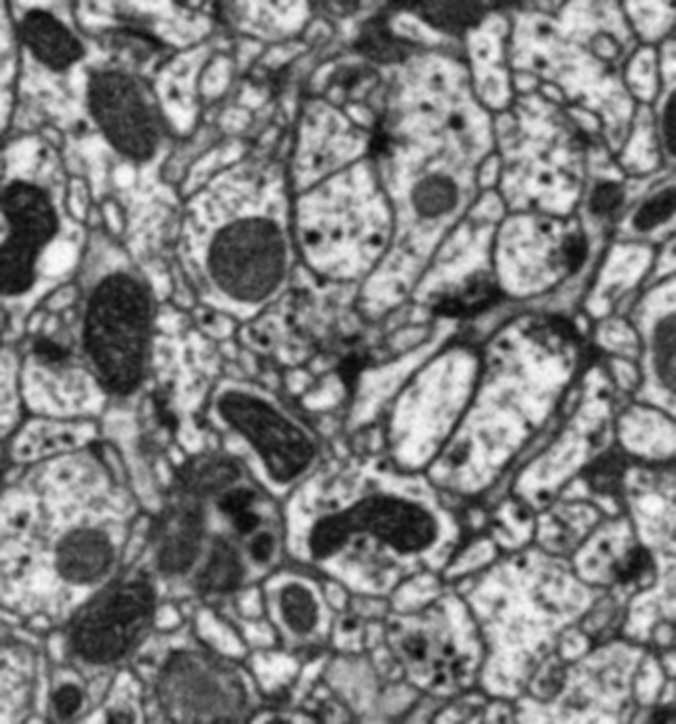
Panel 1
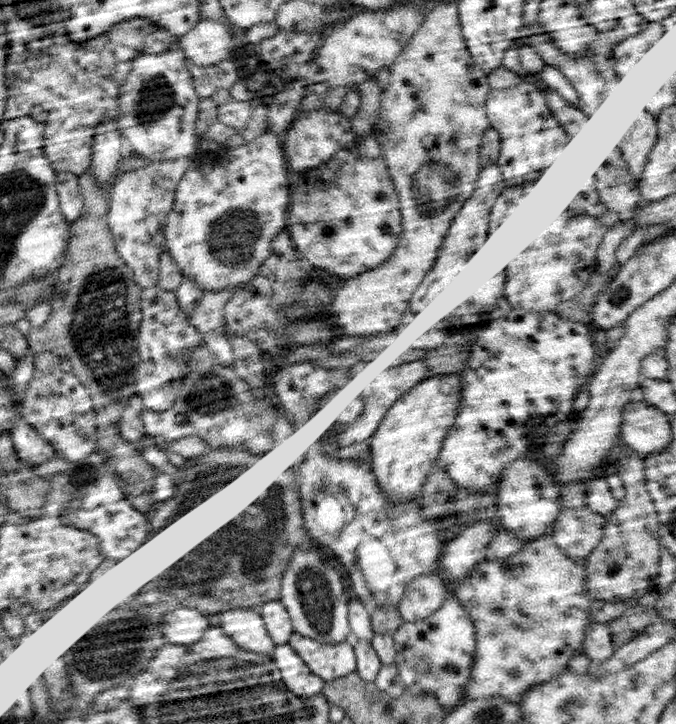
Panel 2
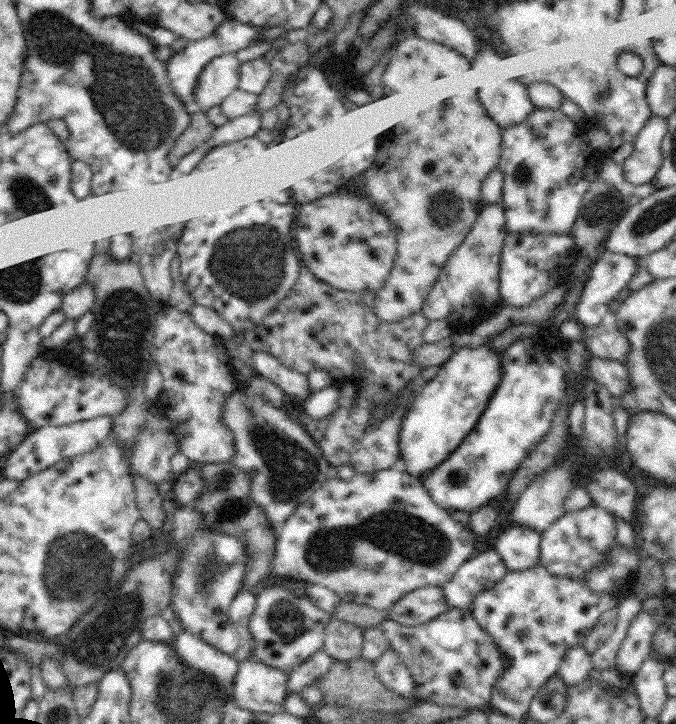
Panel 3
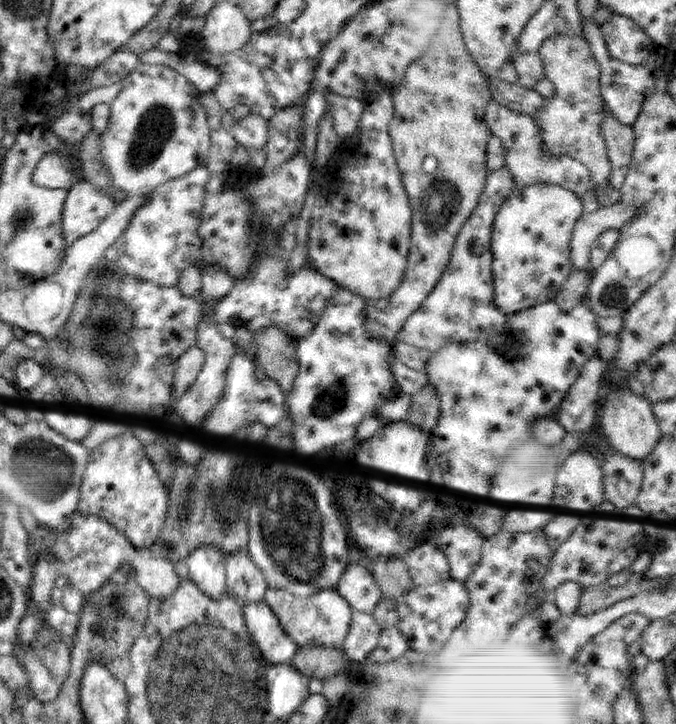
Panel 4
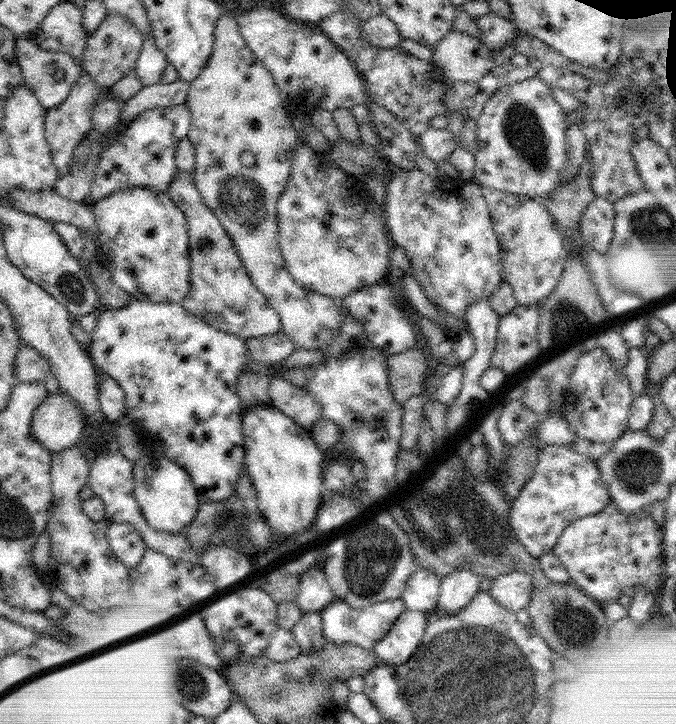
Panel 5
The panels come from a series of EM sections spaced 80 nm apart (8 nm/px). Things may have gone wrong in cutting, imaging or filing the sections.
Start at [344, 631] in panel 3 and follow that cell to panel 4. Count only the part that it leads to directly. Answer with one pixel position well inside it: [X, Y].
[364, 634]

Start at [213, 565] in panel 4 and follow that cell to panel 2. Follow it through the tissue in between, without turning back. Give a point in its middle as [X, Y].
[246, 628]

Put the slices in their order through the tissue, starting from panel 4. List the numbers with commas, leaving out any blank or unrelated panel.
4, 5, 2, 1, 3

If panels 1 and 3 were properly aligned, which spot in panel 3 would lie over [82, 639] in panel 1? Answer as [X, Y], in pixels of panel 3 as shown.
[72, 649]

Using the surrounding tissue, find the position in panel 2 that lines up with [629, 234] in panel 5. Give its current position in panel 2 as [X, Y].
[41, 206]

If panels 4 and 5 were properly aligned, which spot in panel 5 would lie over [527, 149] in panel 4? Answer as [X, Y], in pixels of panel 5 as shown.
[152, 145]

